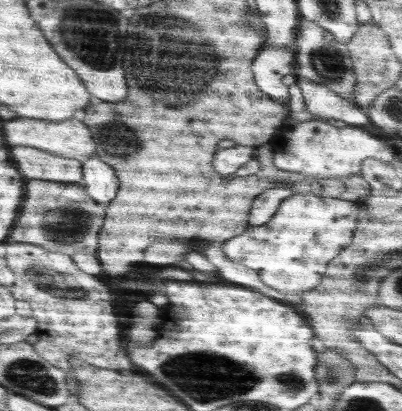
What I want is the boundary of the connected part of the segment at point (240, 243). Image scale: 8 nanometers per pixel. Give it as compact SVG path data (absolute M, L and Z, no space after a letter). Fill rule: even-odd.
M293 194L282 200L276 216L266 226L246 228L240 236L226 240L222 244L222 252L230 260L256 270L260 280L274 290L284 294L312 290L320 284L328 262L350 244L352 232L356 230L356 218L356 202Z

